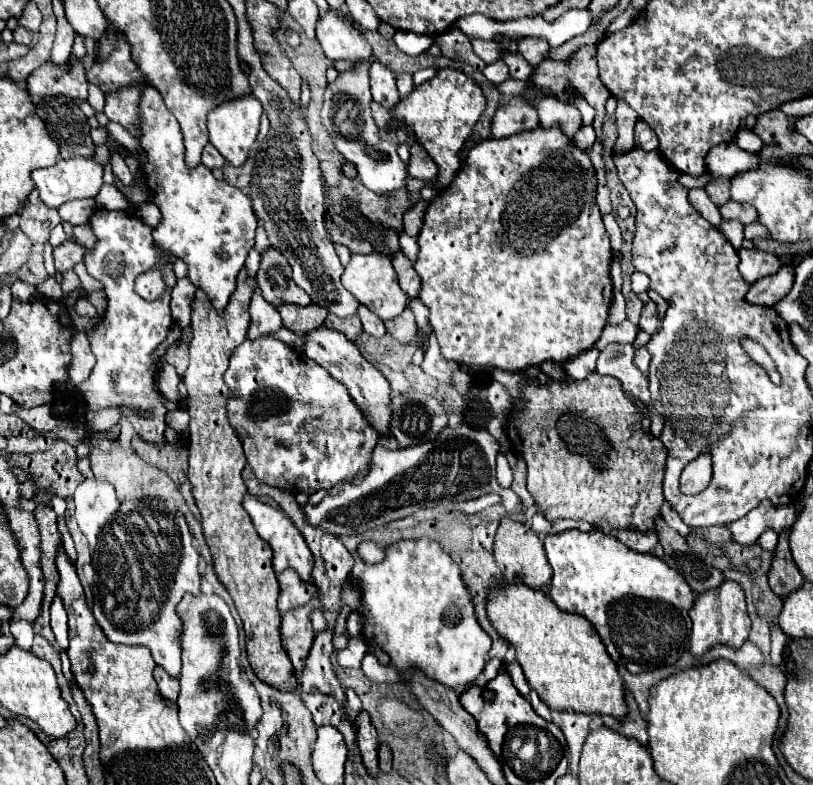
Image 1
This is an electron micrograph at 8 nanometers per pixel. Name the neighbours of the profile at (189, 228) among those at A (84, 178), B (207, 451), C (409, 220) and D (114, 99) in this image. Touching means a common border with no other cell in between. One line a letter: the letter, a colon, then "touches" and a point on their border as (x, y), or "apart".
A: apart
B: touches (229, 296)
C: apart
D: touches (138, 113)

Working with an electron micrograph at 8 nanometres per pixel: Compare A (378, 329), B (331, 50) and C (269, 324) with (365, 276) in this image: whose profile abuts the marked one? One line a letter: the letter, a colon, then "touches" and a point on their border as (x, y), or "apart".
A: touches (372, 312)
B: apart
C: apart

